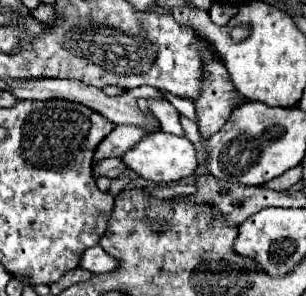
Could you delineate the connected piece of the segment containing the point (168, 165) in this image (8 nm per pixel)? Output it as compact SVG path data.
M155 132L155 134L147 134L139 140L139 144L135 144L135 148L127 150L121 158L125 162L125 166L133 172L137 172L141 178L151 180L155 184L169 184L181 178L187 178L195 172L197 168L197 156L195 156L195 148L187 138L181 136L173 136L167 132Z

